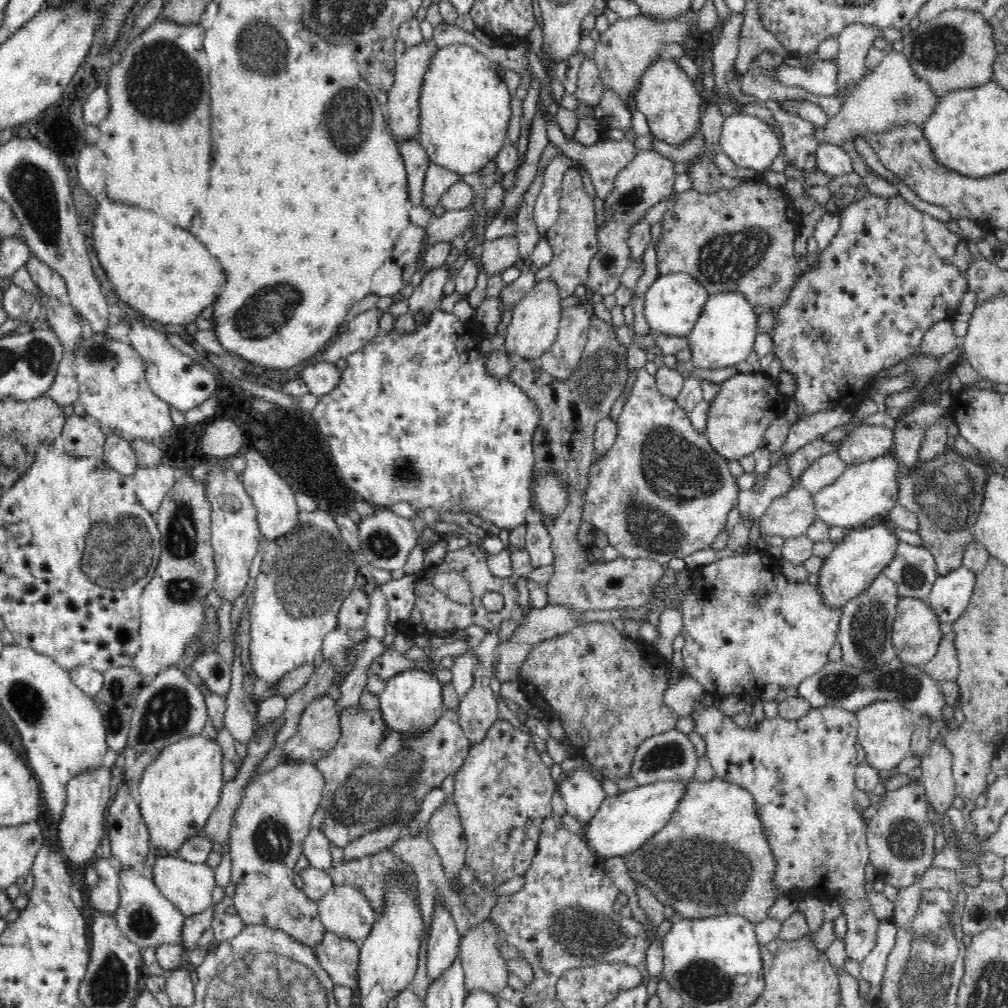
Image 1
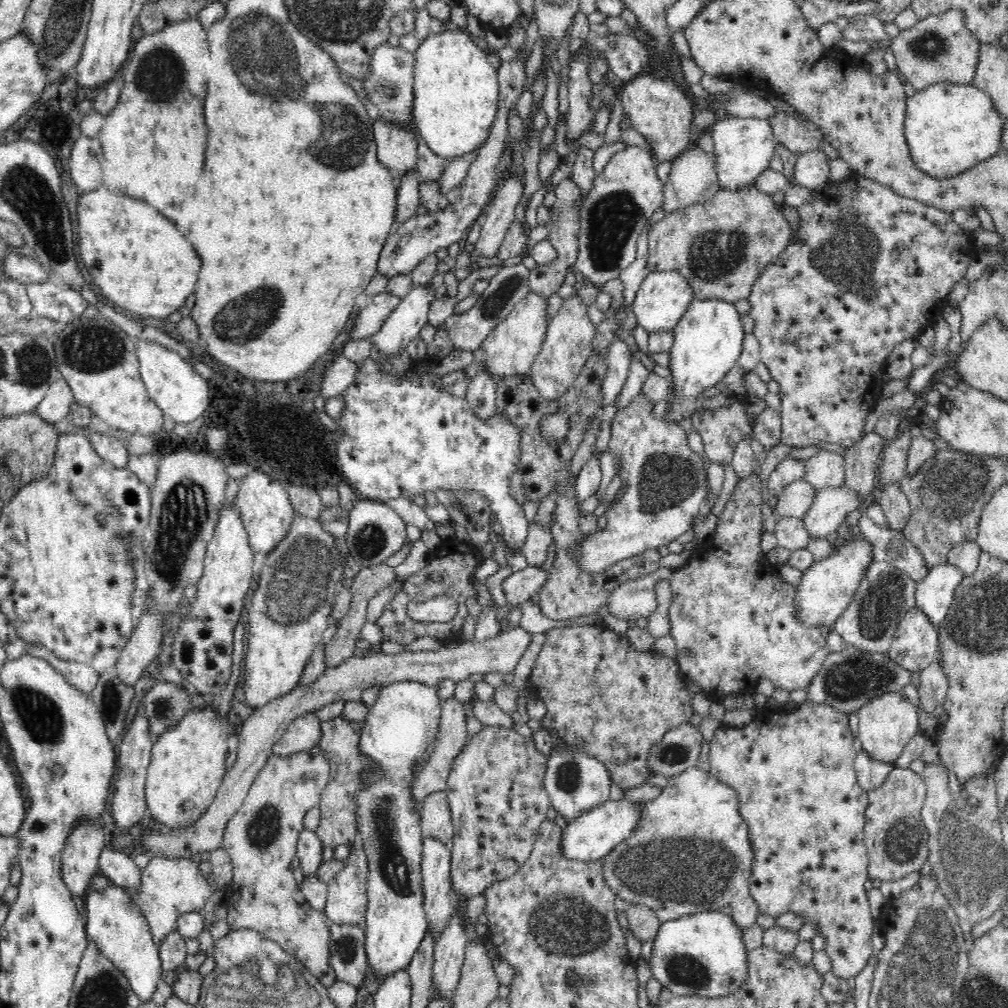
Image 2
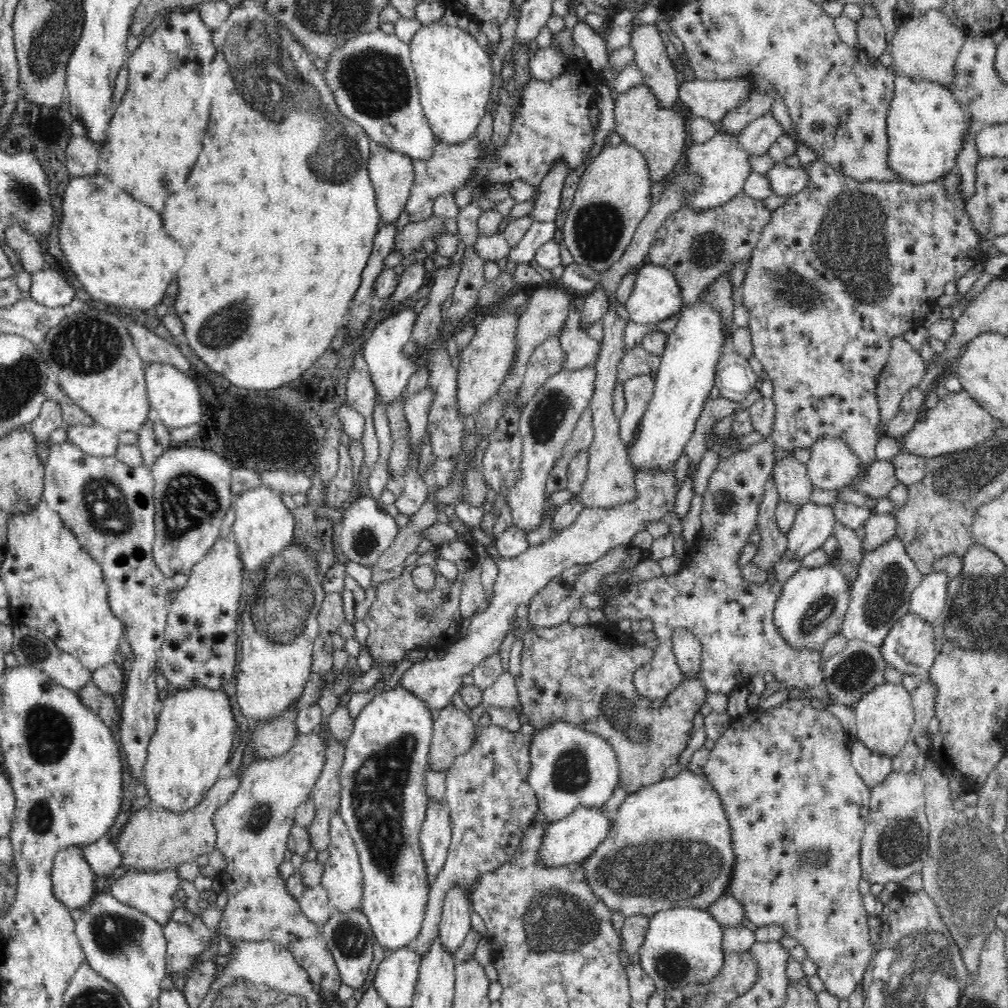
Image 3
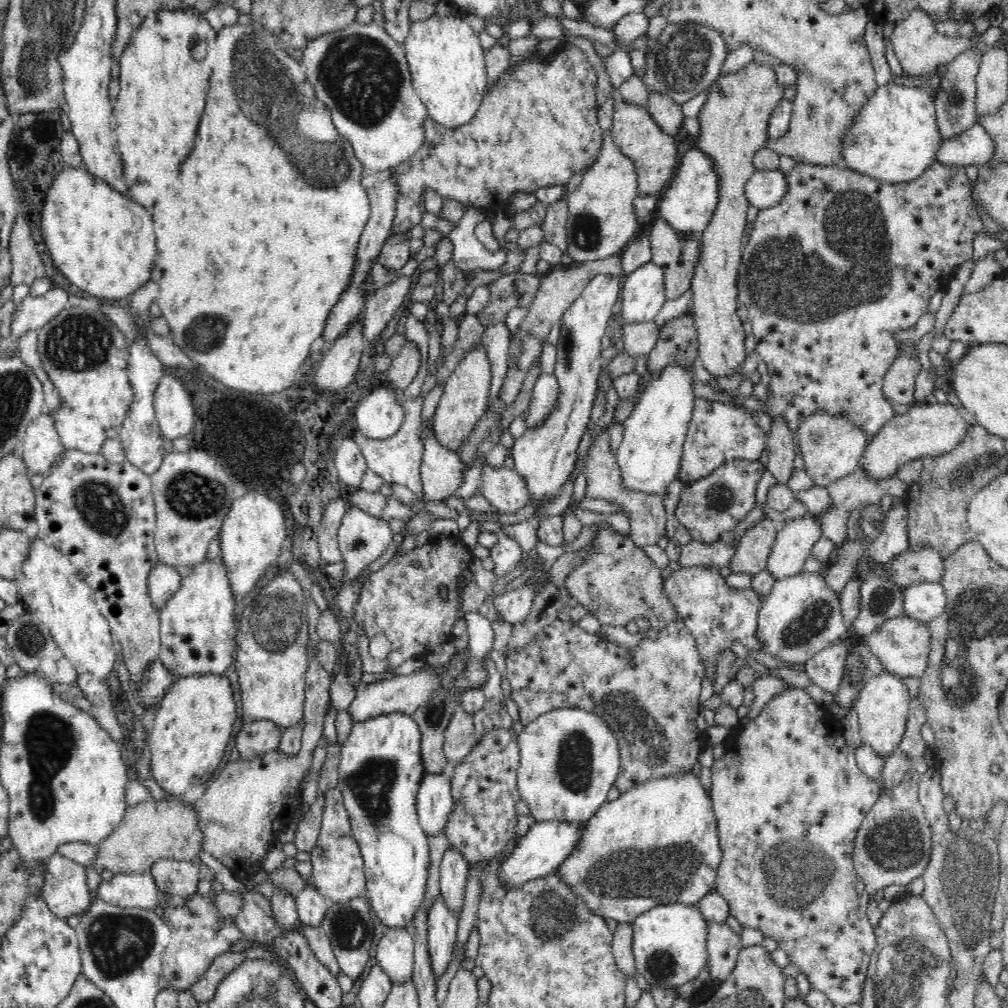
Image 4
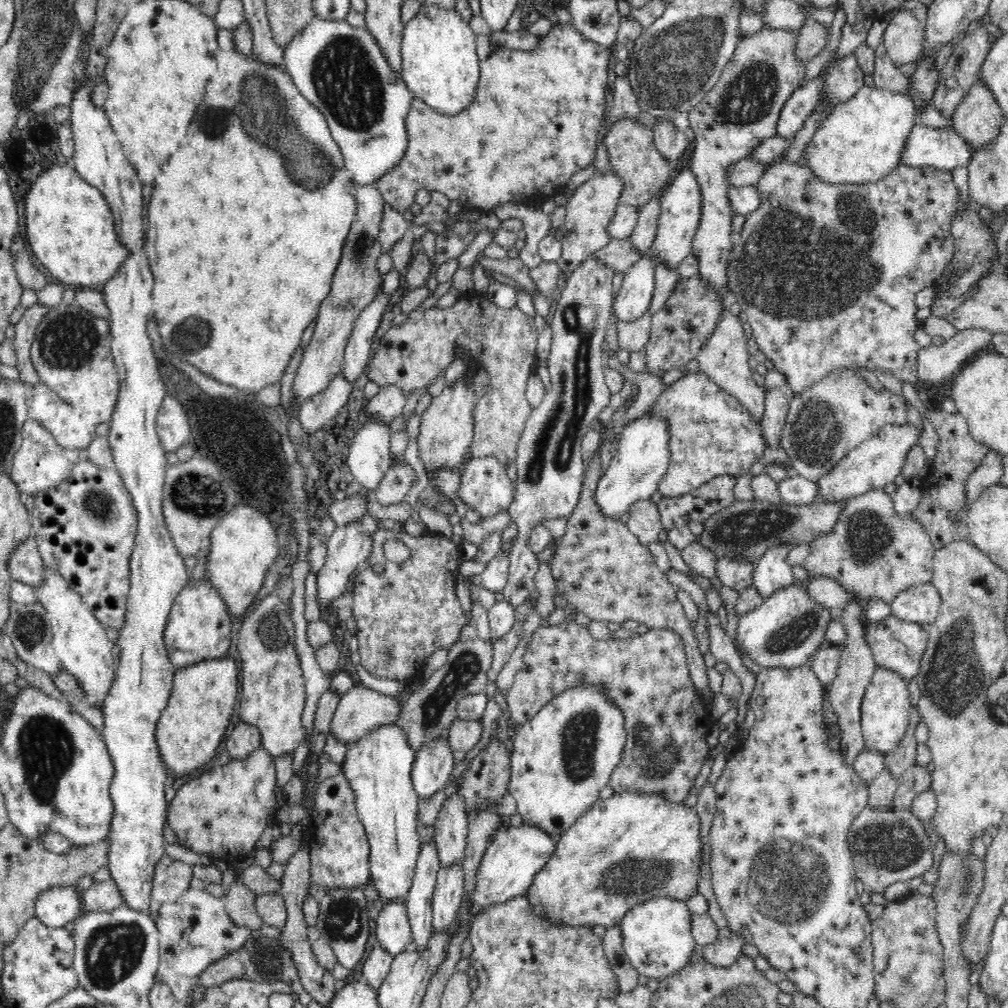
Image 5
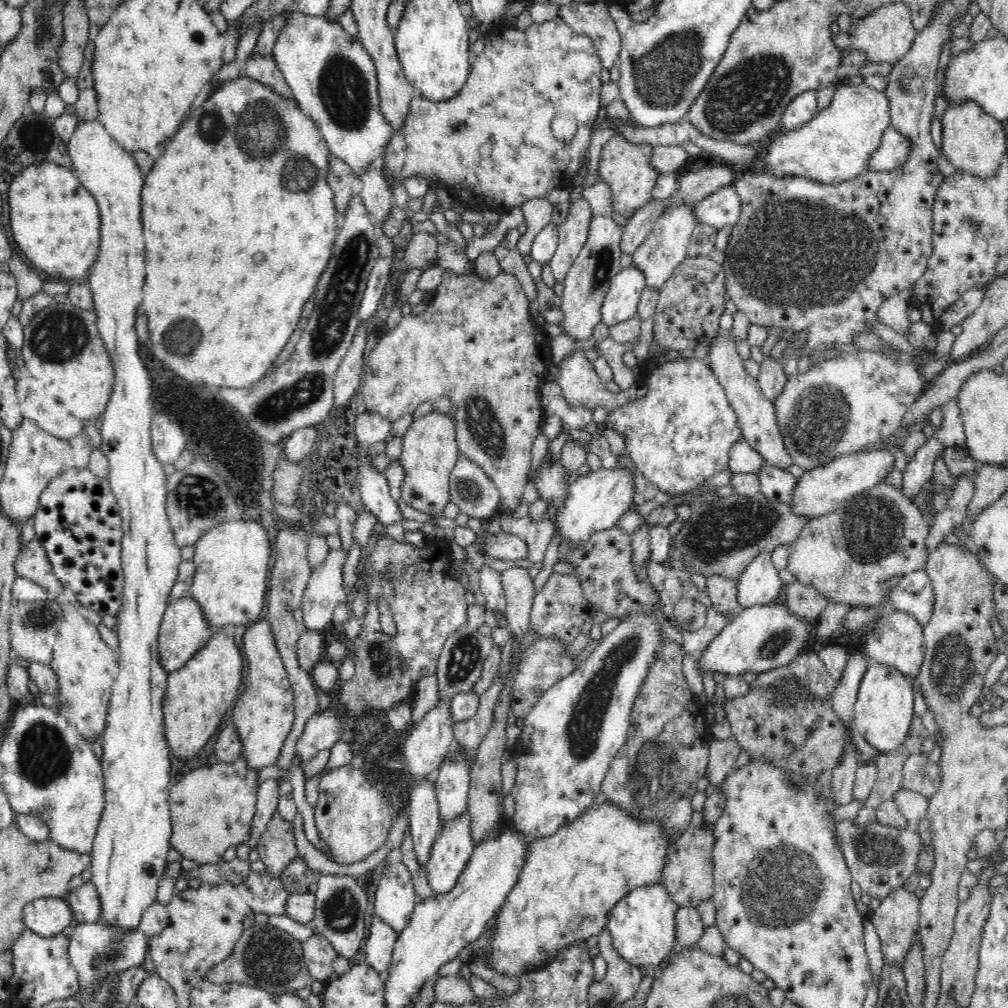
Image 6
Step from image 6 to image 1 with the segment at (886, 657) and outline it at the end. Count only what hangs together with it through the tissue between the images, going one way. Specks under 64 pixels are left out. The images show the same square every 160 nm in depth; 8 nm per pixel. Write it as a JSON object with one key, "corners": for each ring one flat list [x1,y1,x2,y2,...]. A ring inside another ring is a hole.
{"corners":[[912,597,898,599,897,610,898,614,892,626,891,636,895,654,903,663,923,667,934,658,942,640,942,630,937,615,926,600]]}

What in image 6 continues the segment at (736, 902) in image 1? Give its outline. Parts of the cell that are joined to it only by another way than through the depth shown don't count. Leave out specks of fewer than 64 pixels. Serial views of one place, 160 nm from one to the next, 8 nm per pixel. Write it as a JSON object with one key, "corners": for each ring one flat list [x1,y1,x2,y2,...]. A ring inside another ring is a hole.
{"corners":[[608,800,600,805,594,803,576,820,550,836,528,838,526,860,518,874,518,882,500,906,490,968,518,978,526,971,538,970,552,962,562,948,573,947,578,940,598,935,606,929,610,910,622,896,638,886,662,883,666,852,673,841,666,839,658,823,636,819]]}

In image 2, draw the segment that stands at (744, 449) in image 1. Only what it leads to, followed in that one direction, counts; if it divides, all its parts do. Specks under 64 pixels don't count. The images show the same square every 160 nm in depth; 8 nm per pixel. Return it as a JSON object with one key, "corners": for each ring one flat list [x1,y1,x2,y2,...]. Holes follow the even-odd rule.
{"corners":[[730,395,729,399,713,411,700,409,694,413,692,426,702,437,705,456,711,461,718,464,730,464,732,454,738,442,742,442,746,436,753,438,753,423,748,421,746,415,746,403,748,397,742,395]]}

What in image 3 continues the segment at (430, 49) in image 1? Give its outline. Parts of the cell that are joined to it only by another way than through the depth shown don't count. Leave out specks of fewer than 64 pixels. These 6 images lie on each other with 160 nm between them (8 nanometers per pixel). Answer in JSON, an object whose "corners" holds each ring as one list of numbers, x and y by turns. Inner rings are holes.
{"corners":[[379,147,369,158,368,175,374,185,376,207,380,211,378,226,396,221,411,195,414,182,413,158,402,152]]}

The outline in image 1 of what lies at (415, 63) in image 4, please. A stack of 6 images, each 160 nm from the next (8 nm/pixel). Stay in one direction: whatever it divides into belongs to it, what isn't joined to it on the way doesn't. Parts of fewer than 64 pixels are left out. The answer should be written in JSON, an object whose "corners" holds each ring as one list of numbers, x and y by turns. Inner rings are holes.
{"corners":[[447,45,439,48,431,58,420,90,420,143,429,159,442,168,448,168,460,176,478,173,508,142,507,130,511,119,510,90,498,77,494,64,469,45]]}

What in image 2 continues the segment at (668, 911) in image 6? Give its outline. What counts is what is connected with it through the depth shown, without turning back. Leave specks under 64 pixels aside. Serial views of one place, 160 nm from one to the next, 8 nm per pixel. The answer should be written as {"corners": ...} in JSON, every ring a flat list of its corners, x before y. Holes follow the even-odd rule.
{"corners":[[729,912,687,913,686,916,662,921,653,942,652,957,648,961,652,975,662,987,674,995,724,997,734,993,747,982,748,951,742,939,742,929,732,921]]}

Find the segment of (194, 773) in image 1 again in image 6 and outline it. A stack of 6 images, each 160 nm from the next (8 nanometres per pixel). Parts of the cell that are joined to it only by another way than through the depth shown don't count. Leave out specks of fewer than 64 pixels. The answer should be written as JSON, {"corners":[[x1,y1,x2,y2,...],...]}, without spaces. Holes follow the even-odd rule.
{"corners":[[217,628,214,636,198,650,186,664,168,675,166,694,163,696,165,739,171,753,180,760,200,755,204,744,218,732,228,708,238,698,242,684,244,660,234,637]]}

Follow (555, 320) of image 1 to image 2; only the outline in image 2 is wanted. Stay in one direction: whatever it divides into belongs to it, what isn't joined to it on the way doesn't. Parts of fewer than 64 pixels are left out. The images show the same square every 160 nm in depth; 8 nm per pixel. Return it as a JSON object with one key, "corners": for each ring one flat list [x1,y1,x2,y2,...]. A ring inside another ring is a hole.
{"corners":[[528,293,502,320,498,326,490,330,481,348,475,353,477,358,482,359,486,369,498,379,514,375,526,375,530,372,530,366,534,358,538,356,548,328,548,301,540,293]]}

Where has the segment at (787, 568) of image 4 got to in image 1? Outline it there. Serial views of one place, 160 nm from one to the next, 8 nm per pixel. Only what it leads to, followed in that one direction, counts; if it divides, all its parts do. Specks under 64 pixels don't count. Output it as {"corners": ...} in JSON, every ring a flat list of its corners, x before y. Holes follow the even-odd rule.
{"corners":[[892,452,868,462,847,465,845,472,834,484,812,495,816,519,826,522,829,527,841,526,847,531,873,523,877,515,887,514,897,504,900,467]]}

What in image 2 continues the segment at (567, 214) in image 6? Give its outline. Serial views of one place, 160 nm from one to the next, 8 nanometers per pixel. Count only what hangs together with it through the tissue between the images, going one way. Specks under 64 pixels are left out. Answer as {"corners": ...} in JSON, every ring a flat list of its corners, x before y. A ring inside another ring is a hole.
{"corners":[[627,146,613,154,604,172,594,178,594,186,581,204,579,255,574,265,574,270,580,271,589,282,606,284,619,278,622,270,634,262,638,236,664,200,664,187,656,167,650,151]]}

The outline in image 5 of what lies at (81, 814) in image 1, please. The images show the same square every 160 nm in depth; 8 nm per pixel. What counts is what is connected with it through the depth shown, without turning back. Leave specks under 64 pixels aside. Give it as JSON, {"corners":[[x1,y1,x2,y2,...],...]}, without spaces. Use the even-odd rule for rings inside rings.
{"corners":[[76,885,45,890,36,899,34,916,47,927,60,929,82,913]]}

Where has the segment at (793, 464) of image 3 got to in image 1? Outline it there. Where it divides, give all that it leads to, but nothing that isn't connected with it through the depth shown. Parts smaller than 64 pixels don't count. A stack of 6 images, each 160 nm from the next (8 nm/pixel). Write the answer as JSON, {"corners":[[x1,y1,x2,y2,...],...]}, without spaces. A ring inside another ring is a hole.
{"corners":[[798,484,785,496,772,500,760,520,760,533,785,540,800,537,815,519,812,494]]}

